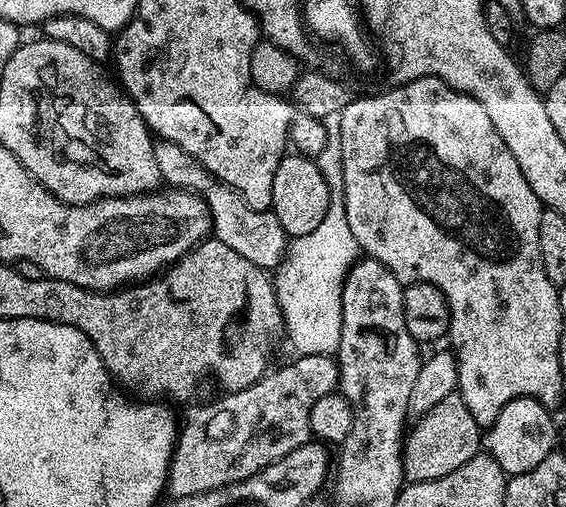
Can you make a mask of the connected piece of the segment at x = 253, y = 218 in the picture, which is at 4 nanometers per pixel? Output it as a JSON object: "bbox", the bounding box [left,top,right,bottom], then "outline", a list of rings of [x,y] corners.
{"bbox":[155,141,289,269],"outline":[[[159,141],[155,144],[155,156],[157,167],[161,169],[161,180],[168,188],[176,191],[193,191],[201,196],[211,214],[211,229],[214,238],[219,239],[229,249],[241,253],[245,261],[253,261],[253,265],[264,269],[278,268],[283,262],[289,237],[285,229],[281,227],[281,221],[277,221],[274,213],[258,211],[249,205],[245,205],[243,198],[238,195],[229,185],[225,185],[201,161],[189,157],[179,145],[173,145],[173,141]]]}

